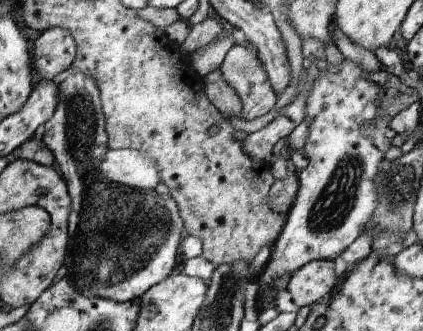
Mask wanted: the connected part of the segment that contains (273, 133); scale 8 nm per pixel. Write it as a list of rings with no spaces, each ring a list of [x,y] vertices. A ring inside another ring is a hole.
[[[279,112],[271,123],[259,131],[251,132],[249,137],[241,143],[241,147],[253,161],[269,162],[275,143],[283,137],[288,137],[295,127],[291,118]]]

